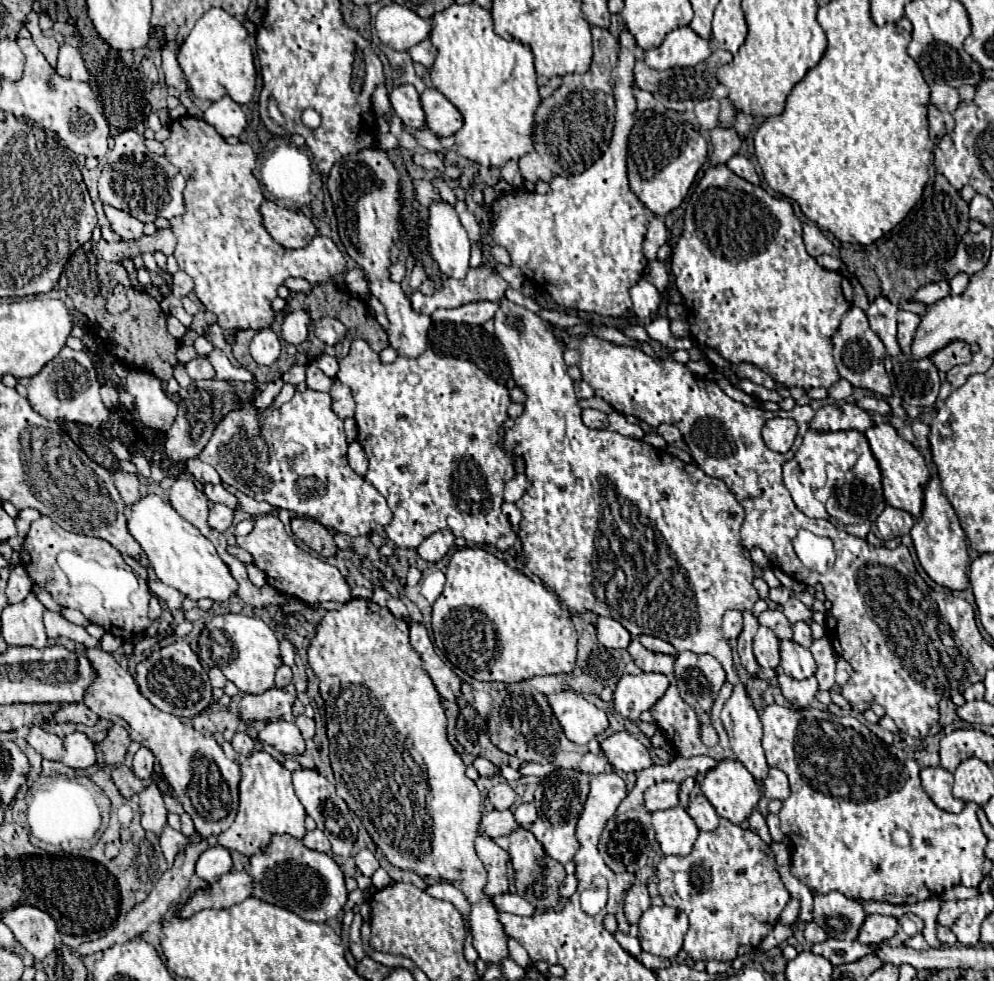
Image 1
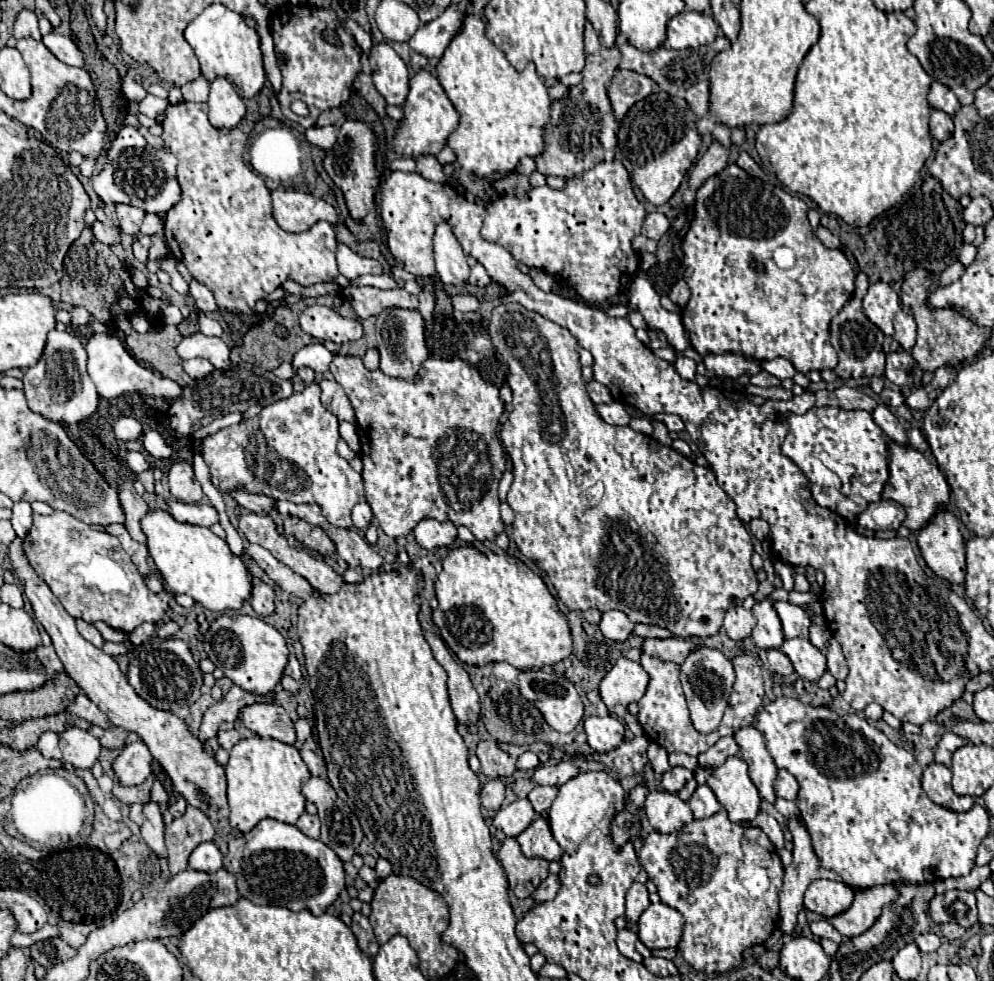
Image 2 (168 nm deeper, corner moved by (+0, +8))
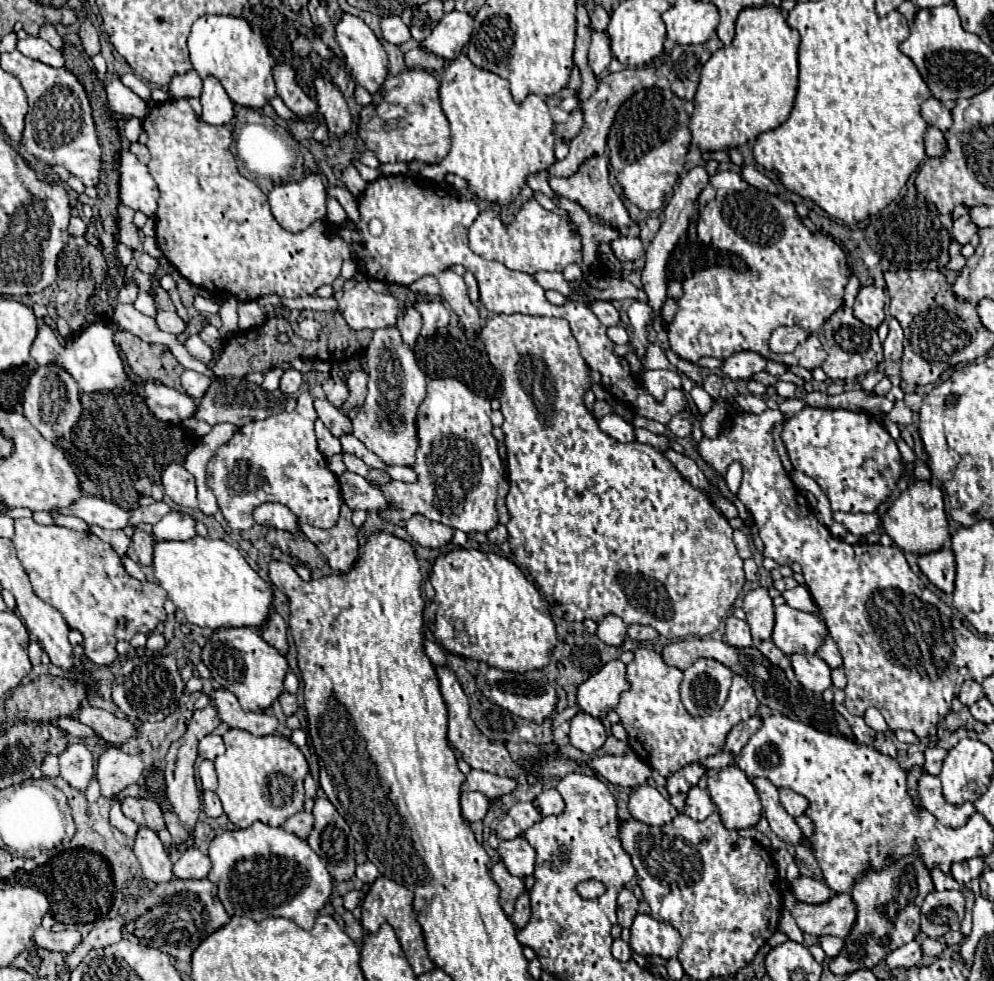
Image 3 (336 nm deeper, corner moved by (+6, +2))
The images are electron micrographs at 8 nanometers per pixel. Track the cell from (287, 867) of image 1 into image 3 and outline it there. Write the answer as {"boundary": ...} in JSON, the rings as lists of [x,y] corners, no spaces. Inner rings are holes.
{"boundary":[[[259,821],[247,829],[217,835],[209,845],[209,859],[213,863],[209,879],[217,885],[225,911],[257,923],[265,917],[285,917],[311,929],[333,889],[329,871],[307,841]]]}

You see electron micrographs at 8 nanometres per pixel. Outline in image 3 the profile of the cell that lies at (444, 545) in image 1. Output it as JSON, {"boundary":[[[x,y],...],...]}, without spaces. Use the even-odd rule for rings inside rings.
{"boundary":[[[413,515],[405,523],[405,529],[421,547],[429,547],[429,549],[445,547],[453,537],[451,527],[447,527],[443,523],[429,521],[427,517],[421,517],[421,515]]]}

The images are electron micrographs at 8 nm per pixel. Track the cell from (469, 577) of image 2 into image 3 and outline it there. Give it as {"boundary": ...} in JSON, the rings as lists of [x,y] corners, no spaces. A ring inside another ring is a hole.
{"boundary":[[[453,549],[449,551],[445,557],[439,557],[433,565],[433,571],[431,571],[431,585],[435,589],[435,605],[437,605],[437,613],[435,613],[435,639],[453,655],[459,655],[459,657],[467,657],[467,659],[475,659],[475,661],[481,661],[481,663],[487,663],[487,665],[493,665],[493,667],[499,667],[499,669],[505,669],[505,671],[513,671],[513,673],[525,673],[525,671],[533,671],[533,669],[543,669],[549,665],[551,661],[551,651],[555,649],[557,645],[557,635],[555,635],[555,623],[551,619],[551,611],[549,611],[549,603],[547,599],[535,589],[533,583],[527,581],[527,577],[519,571],[519,567],[515,563],[511,563],[509,559],[505,557],[499,557],[495,553],[483,553],[483,551],[477,551],[477,549]]]}

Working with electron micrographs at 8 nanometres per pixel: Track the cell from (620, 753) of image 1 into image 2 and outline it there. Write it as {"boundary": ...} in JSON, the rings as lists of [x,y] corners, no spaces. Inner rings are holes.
{"boundary":[[[611,715],[585,719],[587,743],[593,751],[599,751],[599,753],[613,751],[615,747],[619,747],[619,743],[625,739],[623,731],[625,731],[625,725]]]}

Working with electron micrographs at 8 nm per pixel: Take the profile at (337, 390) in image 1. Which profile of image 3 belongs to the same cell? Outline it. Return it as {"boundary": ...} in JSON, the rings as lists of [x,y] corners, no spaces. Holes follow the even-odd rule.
{"boundary":[[[315,399],[315,411],[319,415],[319,419],[323,421],[323,425],[335,435],[341,437],[345,433],[353,433],[351,427],[351,419],[347,415],[343,415],[339,409],[335,409],[327,399]]]}

